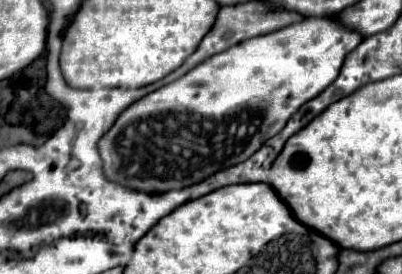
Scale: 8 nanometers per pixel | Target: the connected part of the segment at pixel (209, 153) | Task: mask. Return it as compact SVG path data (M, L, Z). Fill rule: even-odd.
M334 16L306 18L266 36L244 40L234 48L204 60L182 78L136 100L116 118L114 126L98 142L104 176L130 190L164 194L198 184L220 170L246 162L266 140L274 138L286 126L290 116L304 102L318 96L336 80L346 54L360 42L362 36L340 26Z

